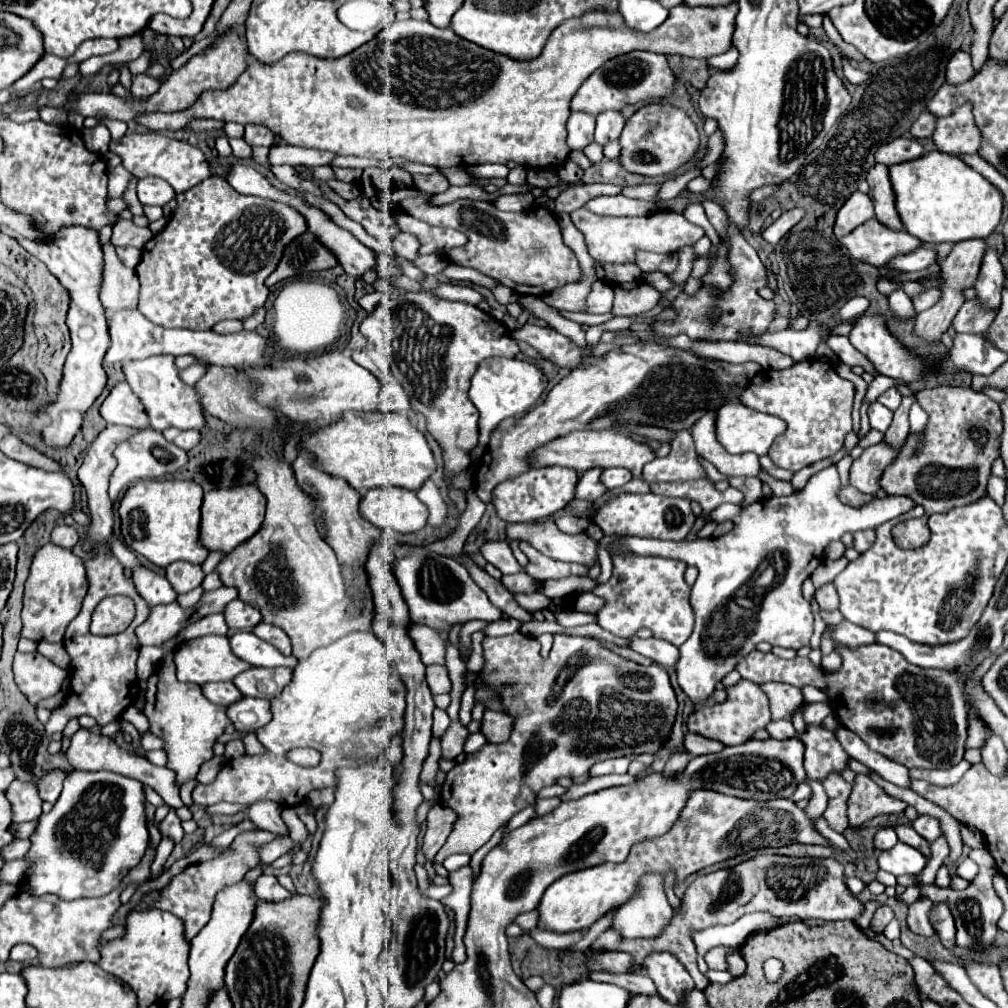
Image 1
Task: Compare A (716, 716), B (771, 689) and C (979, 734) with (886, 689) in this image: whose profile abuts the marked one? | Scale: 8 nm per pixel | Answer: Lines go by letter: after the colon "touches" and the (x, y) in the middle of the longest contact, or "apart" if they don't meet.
A: touches (751, 681)
B: touches (782, 682)
C: touches (966, 723)

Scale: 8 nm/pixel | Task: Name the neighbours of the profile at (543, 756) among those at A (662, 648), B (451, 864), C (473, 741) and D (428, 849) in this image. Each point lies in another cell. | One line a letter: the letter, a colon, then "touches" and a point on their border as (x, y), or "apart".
A: touches (659, 665)
B: touches (455, 853)
C: touches (477, 750)
D: touches (451, 826)

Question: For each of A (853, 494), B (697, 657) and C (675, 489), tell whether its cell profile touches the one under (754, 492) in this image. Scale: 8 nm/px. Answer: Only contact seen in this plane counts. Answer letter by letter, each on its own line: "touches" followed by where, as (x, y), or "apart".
A: apart
B: touches (751, 503)
C: touches (741, 492)

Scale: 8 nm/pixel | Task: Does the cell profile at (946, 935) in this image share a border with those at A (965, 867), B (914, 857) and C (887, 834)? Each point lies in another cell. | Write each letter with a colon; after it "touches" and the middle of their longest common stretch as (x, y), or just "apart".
A: apart
B: apart
C: apart

